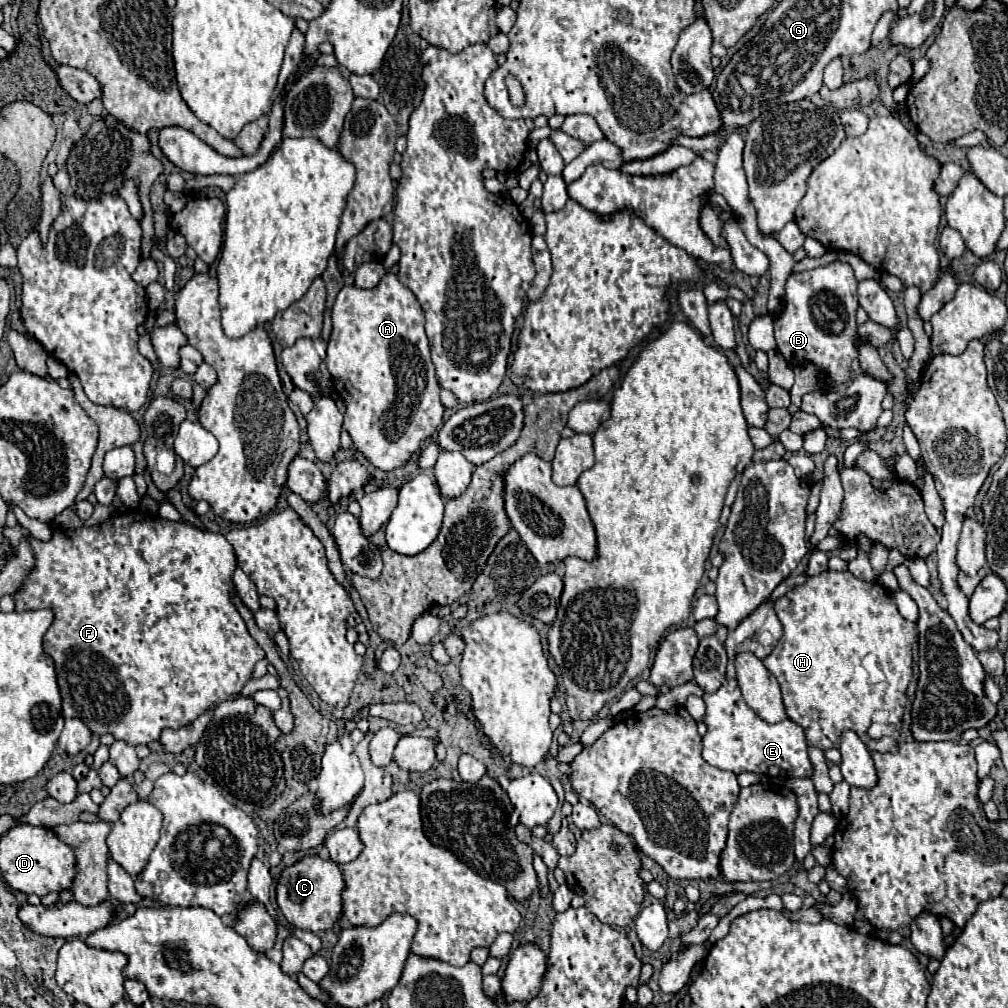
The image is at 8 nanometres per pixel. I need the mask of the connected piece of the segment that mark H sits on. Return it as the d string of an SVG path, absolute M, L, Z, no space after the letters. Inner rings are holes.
M828 569L828 571L824 571L824 573L816 575L816 577L810 577L804 585L798 585L798 587L794 587L792 591L788 591L784 597L780 597L780 599L776 601L776 607L774 607L774 609L776 609L776 613L778 613L780 621L782 621L784 635L782 635L782 639L778 641L778 647L772 651L772 655L764 659L764 665L766 665L766 669L768 669L770 673L774 673L774 677L780 681L780 689L782 689L786 713L788 713L788 717L790 717L794 723L798 723L798 725L804 729L808 745L814 745L814 747L818 747L818 749L822 749L822 751L832 749L832 747L840 747L842 733L850 729L850 731L856 731L856 733L858 733L858 737L866 743L866 747L868 747L870 751L890 751L890 753L894 753L894 751L898 749L896 739L900 737L900 725L902 725L902 715L904 715L904 705L906 705L906 689L908 689L908 683L910 683L910 679L912 679L912 646L914 641L918 639L918 629L916 629L916 623L906 621L906 619L898 613L898 607L896 607L896 603L894 603L894 599L892 599L892 593L890 593L886 587L882 587L878 581L870 581L870 583L868 583L868 581L856 579L850 571L830 571L830 569ZM878 709L888 709L888 711L890 711L890 723L896 725L894 741L892 741L892 737L880 739L880 741L868 739L866 729L870 727L870 719L872 719L874 711L878 711Z

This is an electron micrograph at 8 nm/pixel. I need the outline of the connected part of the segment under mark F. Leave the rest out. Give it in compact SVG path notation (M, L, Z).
M128 509L124 513L116 513L110 519L102 521L100 525L94 525L94 527L80 527L80 529L52 527L50 541L34 539L30 535L30 531L18 523L14 527L4 525L2 533L12 545L10 557L14 555L16 545L22 539L28 539L30 547L34 551L34 559L36 559L34 569L26 575L22 585L12 595L16 611L30 611L30 609L54 611L54 621L44 635L44 651L52 657L54 667L56 667L58 687L60 687L60 695L62 695L62 715L66 719L70 719L70 717L82 719L84 725L96 735L110 733L110 735L114 735L114 739L126 741L130 745L146 745L150 741L158 741L162 729L184 727L184 725L192 723L194 719L198 719L210 707L216 707L222 701L236 699L238 693L242 691L242 687L252 677L254 665L264 657L262 647L248 633L244 619L240 617L236 605L230 599L232 573L236 569L236 559L234 559L234 549L230 547L230 543L224 537L214 537L214 533L210 533L210 531L194 529L192 525L188 525L184 521L168 521L162 517L148 517L146 513L142 513L138 509L134 509L134 511Z

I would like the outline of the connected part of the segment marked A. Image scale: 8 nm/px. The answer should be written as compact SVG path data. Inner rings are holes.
M386 273L380 283L374 287L374 289L360 289L356 285L346 285L338 297L336 297L336 303L332 307L332 335L330 335L330 341L328 341L328 349L326 349L326 365L328 365L328 371L332 373L332 381L334 381L334 389L338 391L340 399L346 403L346 413L344 413L344 429L348 431L348 435L352 437L354 441L354 447L380 471L394 471L402 465L406 465L418 451L420 451L420 445L430 439L436 429L442 425L442 417L444 417L444 405L440 403L440 385L436 381L436 375L434 375L434 365L432 365L432 359L430 359L430 349L428 349L428 339L426 339L426 333L424 333L424 313L422 313L422 307L420 307L420 301L416 299L416 295L398 281L398 277L394 273Z

